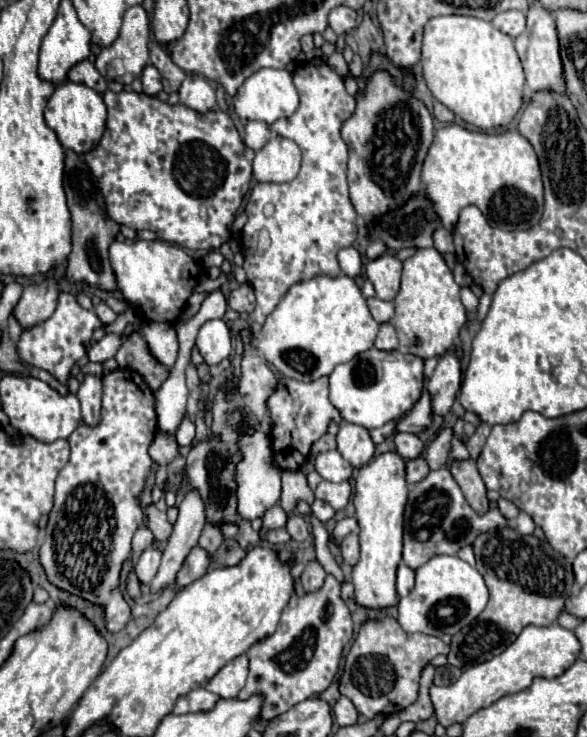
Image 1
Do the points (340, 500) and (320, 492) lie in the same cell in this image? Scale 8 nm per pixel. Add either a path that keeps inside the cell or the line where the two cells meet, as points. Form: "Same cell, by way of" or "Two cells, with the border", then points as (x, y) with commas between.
Same cell, by way of (330, 490)

